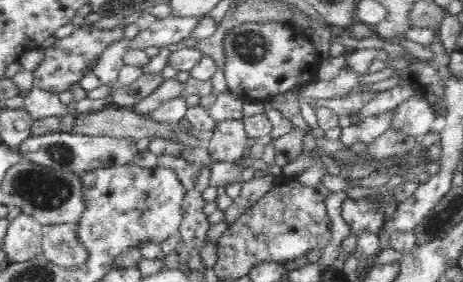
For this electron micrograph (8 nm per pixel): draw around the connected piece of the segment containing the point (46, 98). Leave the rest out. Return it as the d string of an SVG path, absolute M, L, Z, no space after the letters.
M37 87L24 97L24 109L29 112L34 121L67 114L67 104L59 99L59 93L52 93Z

